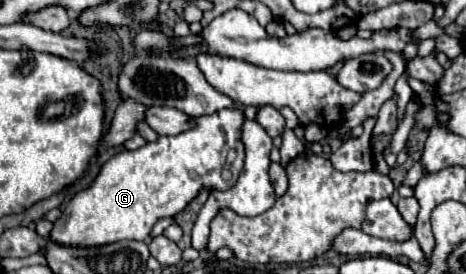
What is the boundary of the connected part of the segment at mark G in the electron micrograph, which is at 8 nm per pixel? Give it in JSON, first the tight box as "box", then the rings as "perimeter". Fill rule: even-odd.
{"box":[49,109,243,247],"perimeter":[[[223,109],[213,115],[195,117],[195,129],[183,131],[173,137],[159,137],[155,143],[147,143],[145,147],[137,151],[125,151],[115,157],[111,157],[103,167],[93,185],[81,193],[77,193],[65,207],[63,215],[55,221],[53,231],[49,235],[51,243],[65,245],[65,247],[97,247],[97,245],[109,245],[123,239],[135,239],[145,241],[153,229],[153,225],[163,217],[175,217],[181,213],[187,203],[205,187],[205,189],[229,189],[243,167],[243,153],[241,141],[239,141],[239,129],[243,125],[243,113],[239,109]],[[231,151],[235,153],[235,159],[229,163],[231,175],[225,177],[225,167]]]}

